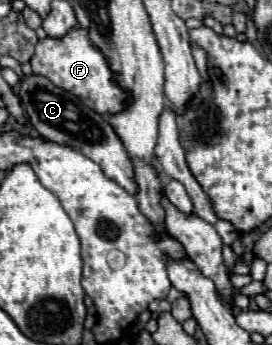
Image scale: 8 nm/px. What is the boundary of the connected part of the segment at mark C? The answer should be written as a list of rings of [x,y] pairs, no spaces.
[[[36,73],[24,75],[20,79],[18,97],[20,97],[20,103],[26,111],[26,115],[28,115],[30,125],[42,137],[46,137],[54,143],[70,145],[72,149],[80,151],[82,155],[86,155],[88,159],[98,163],[102,167],[102,171],[110,179],[114,179],[120,187],[124,187],[128,193],[132,193],[132,195],[136,193],[136,183],[132,183],[132,161],[128,159],[128,153],[124,151],[118,135],[114,133],[114,129],[108,125],[108,121],[100,113],[86,107],[70,91],[56,87],[50,79],[36,75]]]

